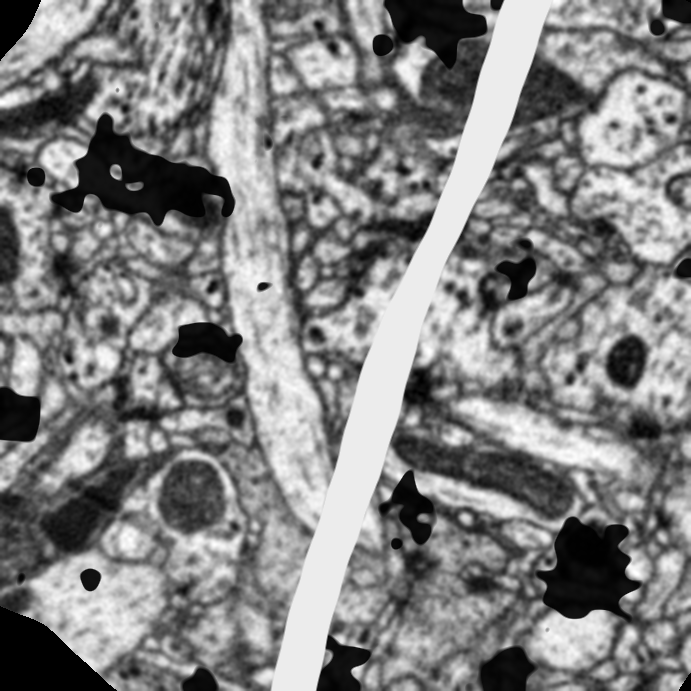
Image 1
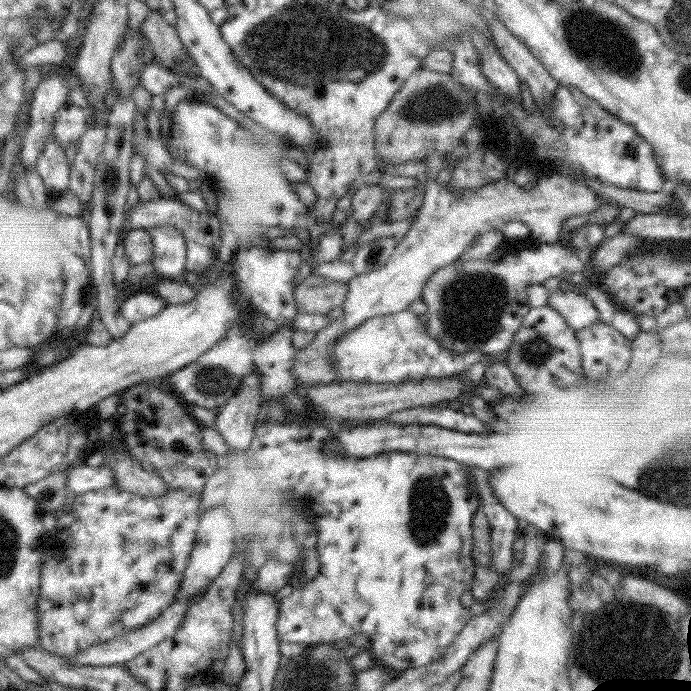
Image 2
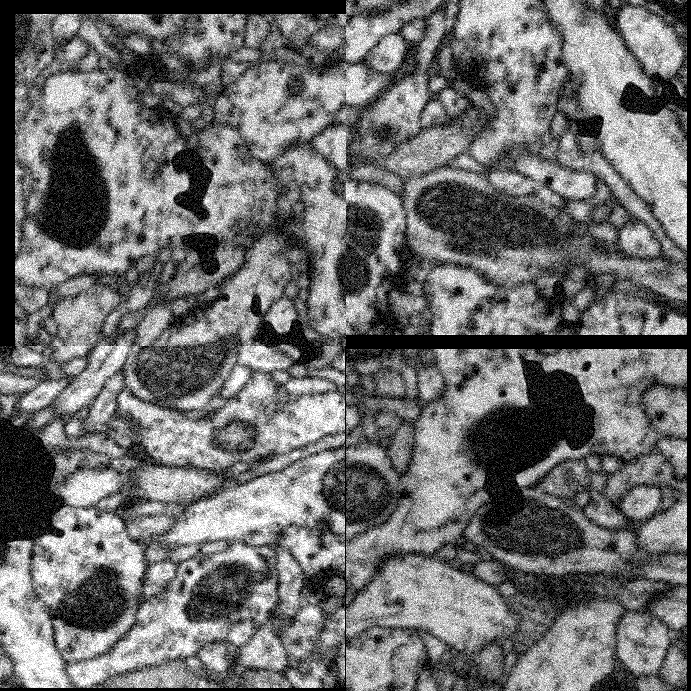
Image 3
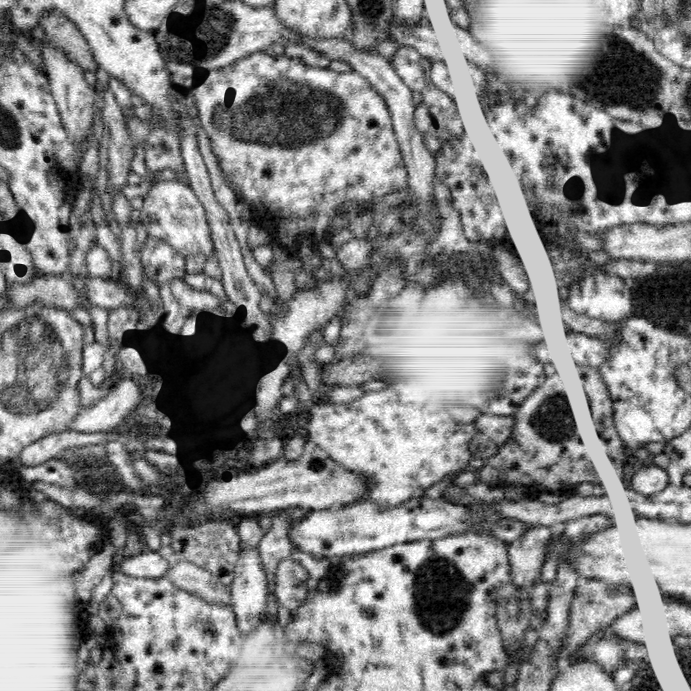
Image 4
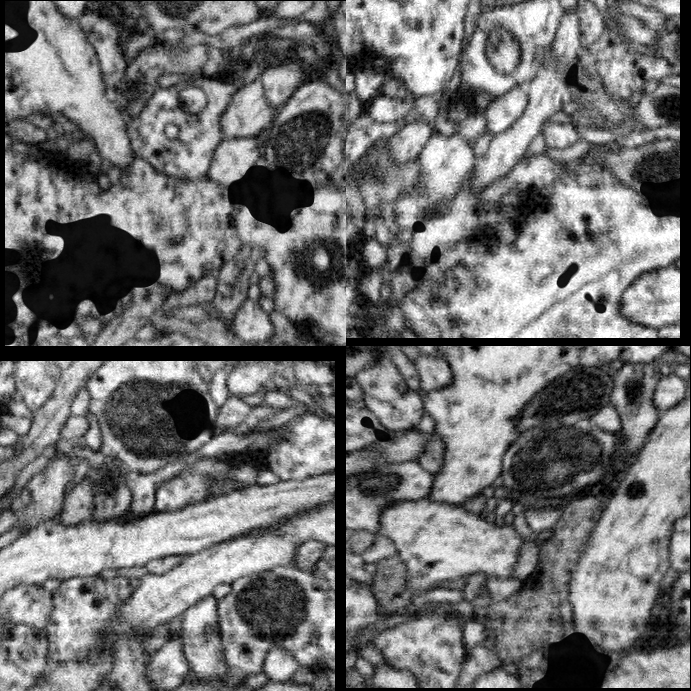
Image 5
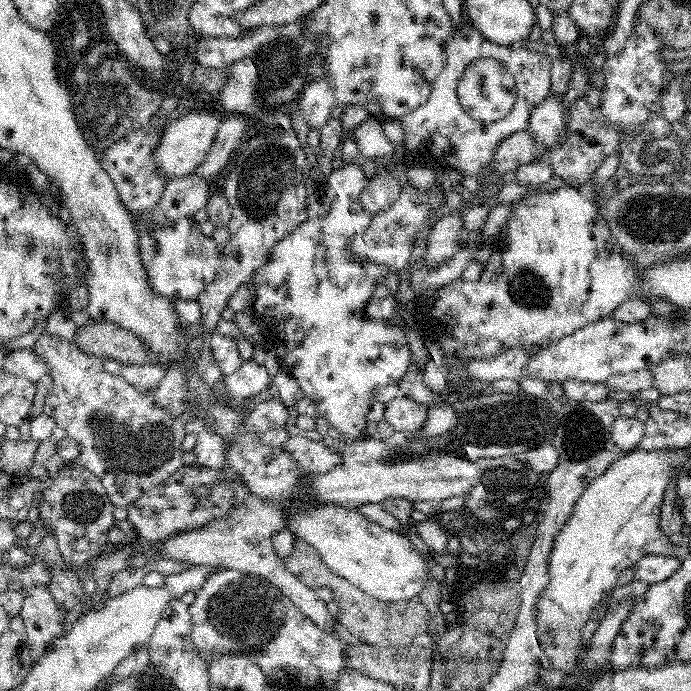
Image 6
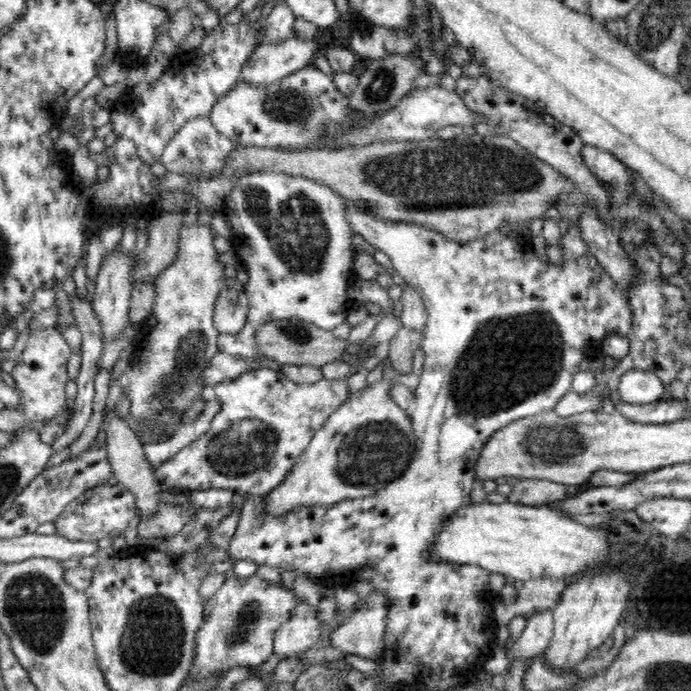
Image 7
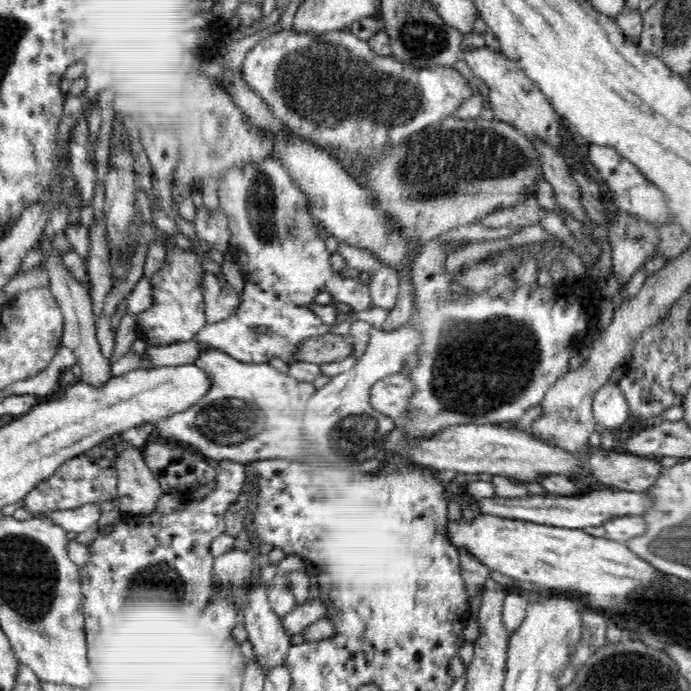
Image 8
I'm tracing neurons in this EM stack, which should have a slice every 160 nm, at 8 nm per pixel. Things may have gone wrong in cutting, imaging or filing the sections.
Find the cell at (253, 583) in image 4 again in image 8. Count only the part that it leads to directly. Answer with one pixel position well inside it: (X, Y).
(215, 626)

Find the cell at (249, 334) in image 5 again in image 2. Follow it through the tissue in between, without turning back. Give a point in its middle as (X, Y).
(202, 233)

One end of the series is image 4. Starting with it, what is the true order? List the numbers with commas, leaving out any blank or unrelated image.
4, 2, 8, 7, 3, 5, 6, 1

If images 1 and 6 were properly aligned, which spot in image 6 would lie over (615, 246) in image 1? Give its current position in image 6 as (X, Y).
(452, 190)

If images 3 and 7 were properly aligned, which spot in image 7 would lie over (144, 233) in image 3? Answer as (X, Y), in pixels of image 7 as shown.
(68, 271)

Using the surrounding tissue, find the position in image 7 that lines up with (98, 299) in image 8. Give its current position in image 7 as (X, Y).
(100, 332)

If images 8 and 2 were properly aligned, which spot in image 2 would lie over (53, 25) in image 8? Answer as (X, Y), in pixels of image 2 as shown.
(28, 0)

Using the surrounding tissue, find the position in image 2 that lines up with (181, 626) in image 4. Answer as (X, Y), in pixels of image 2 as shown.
(141, 541)

